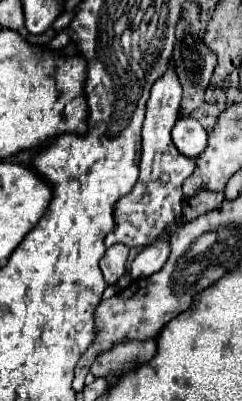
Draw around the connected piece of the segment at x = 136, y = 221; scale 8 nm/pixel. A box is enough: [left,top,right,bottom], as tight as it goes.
[106,65,194,247]

